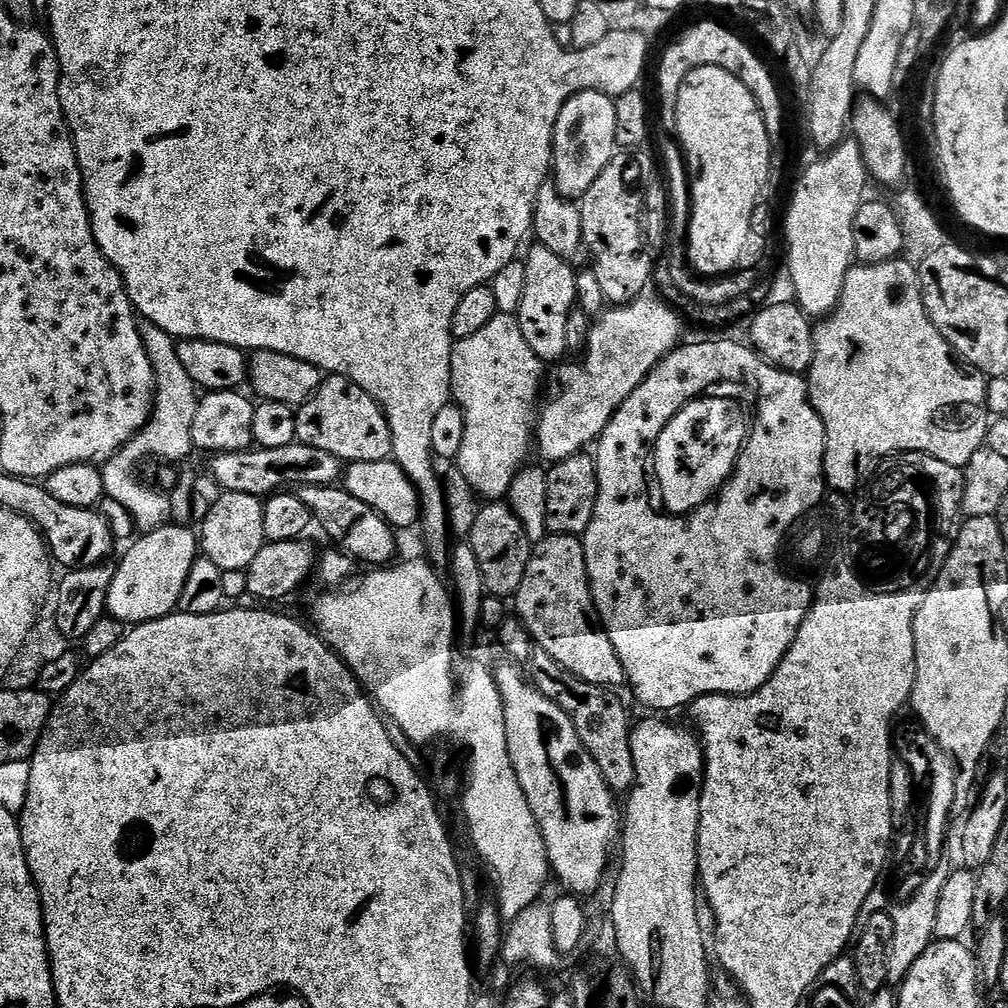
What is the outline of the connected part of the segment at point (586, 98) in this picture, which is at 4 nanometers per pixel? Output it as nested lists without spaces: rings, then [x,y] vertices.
[[[578,92],[564,101],[552,135],[554,188],[563,197],[576,202],[590,190],[595,180],[614,160],[616,146],[616,101],[604,93]]]

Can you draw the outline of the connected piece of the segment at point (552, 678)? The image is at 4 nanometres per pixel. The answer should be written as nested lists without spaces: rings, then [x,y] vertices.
[[[539,650],[533,651],[530,657],[530,683],[537,692],[556,704],[570,718],[584,750],[594,758],[602,778],[613,793],[631,793],[636,782],[636,771],[630,754],[630,723],[628,708],[619,700],[617,693],[610,688],[599,688],[574,674],[570,674],[550,654]]]

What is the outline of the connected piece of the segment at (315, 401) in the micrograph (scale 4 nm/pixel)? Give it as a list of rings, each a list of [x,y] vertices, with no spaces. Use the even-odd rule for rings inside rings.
[[[329,375],[316,395],[299,405],[296,412],[296,440],[334,454],[341,462],[378,462],[392,455],[392,431],[388,419],[366,390],[352,384],[345,376]]]

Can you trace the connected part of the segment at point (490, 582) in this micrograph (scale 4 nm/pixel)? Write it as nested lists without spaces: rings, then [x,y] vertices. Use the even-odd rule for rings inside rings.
[[[504,502],[485,503],[474,518],[470,543],[480,563],[485,589],[491,595],[493,592],[496,596],[515,597],[516,592],[522,586],[526,566],[532,561],[534,544],[527,530],[524,529],[524,523],[511,507]]]

